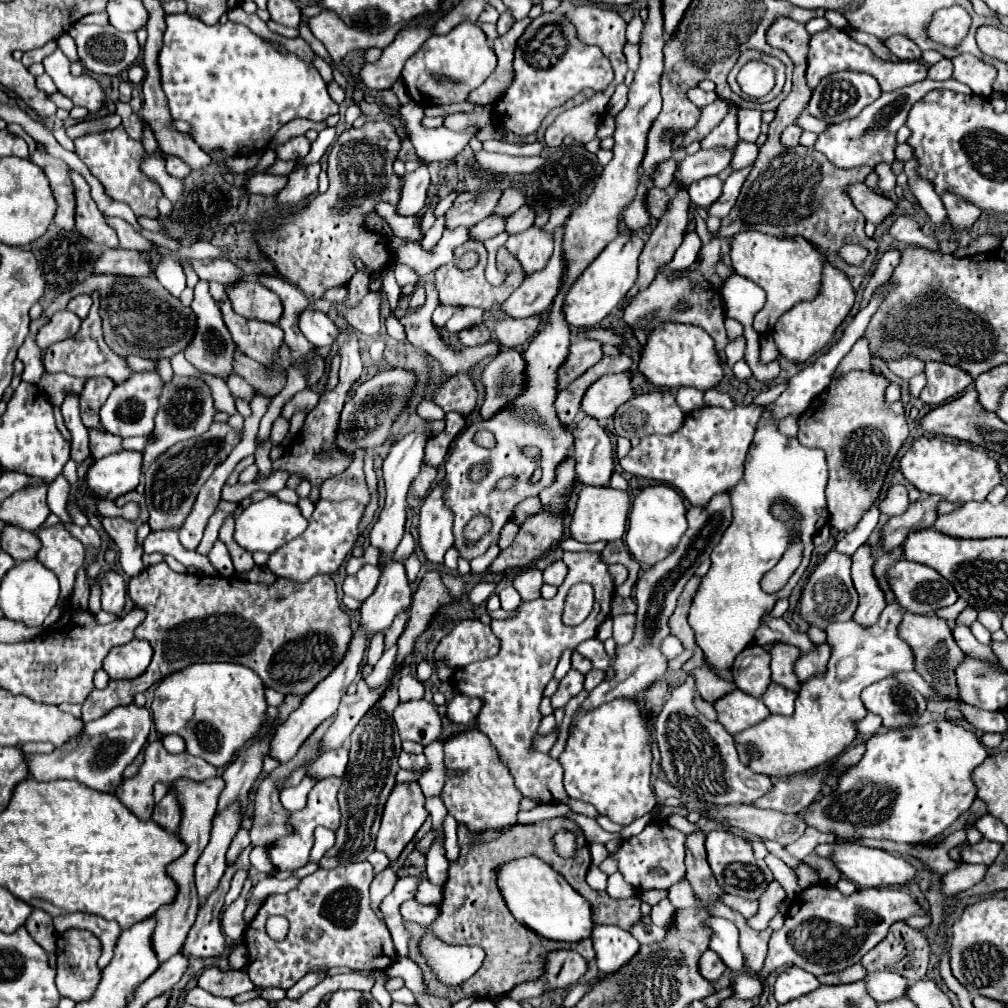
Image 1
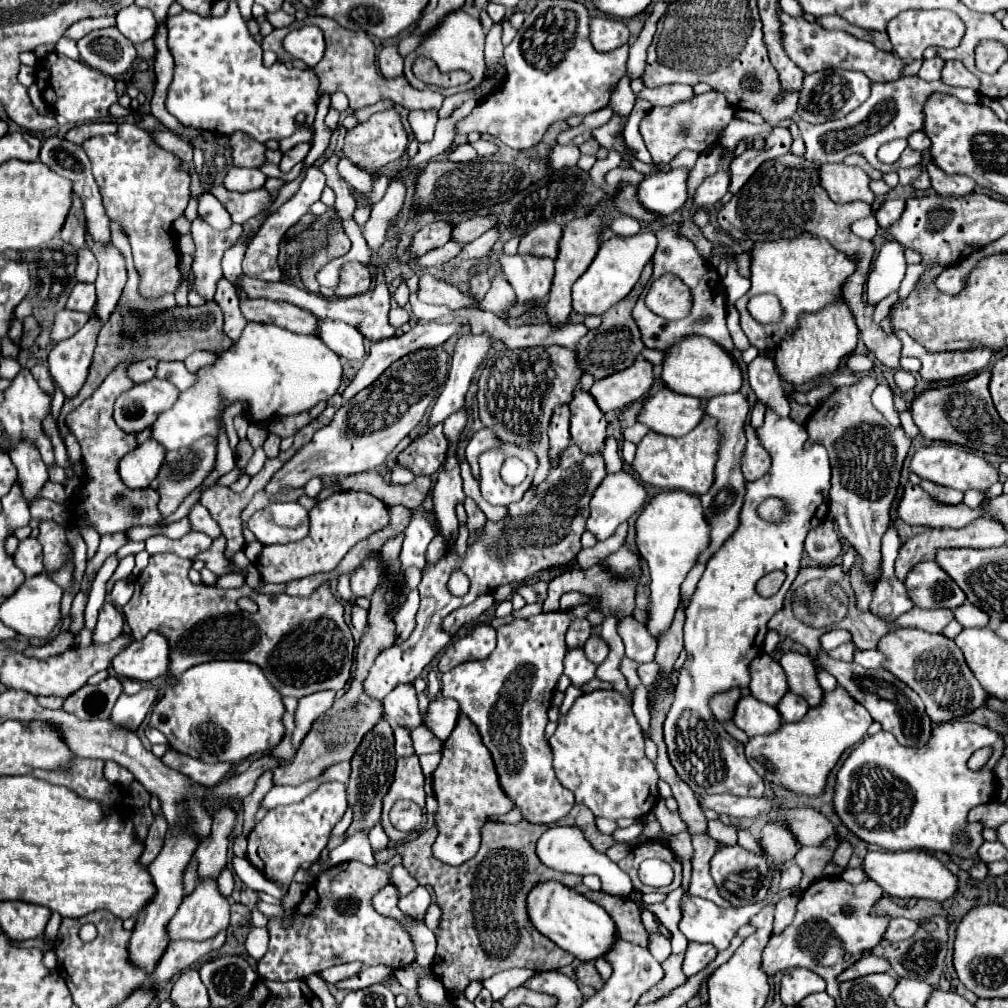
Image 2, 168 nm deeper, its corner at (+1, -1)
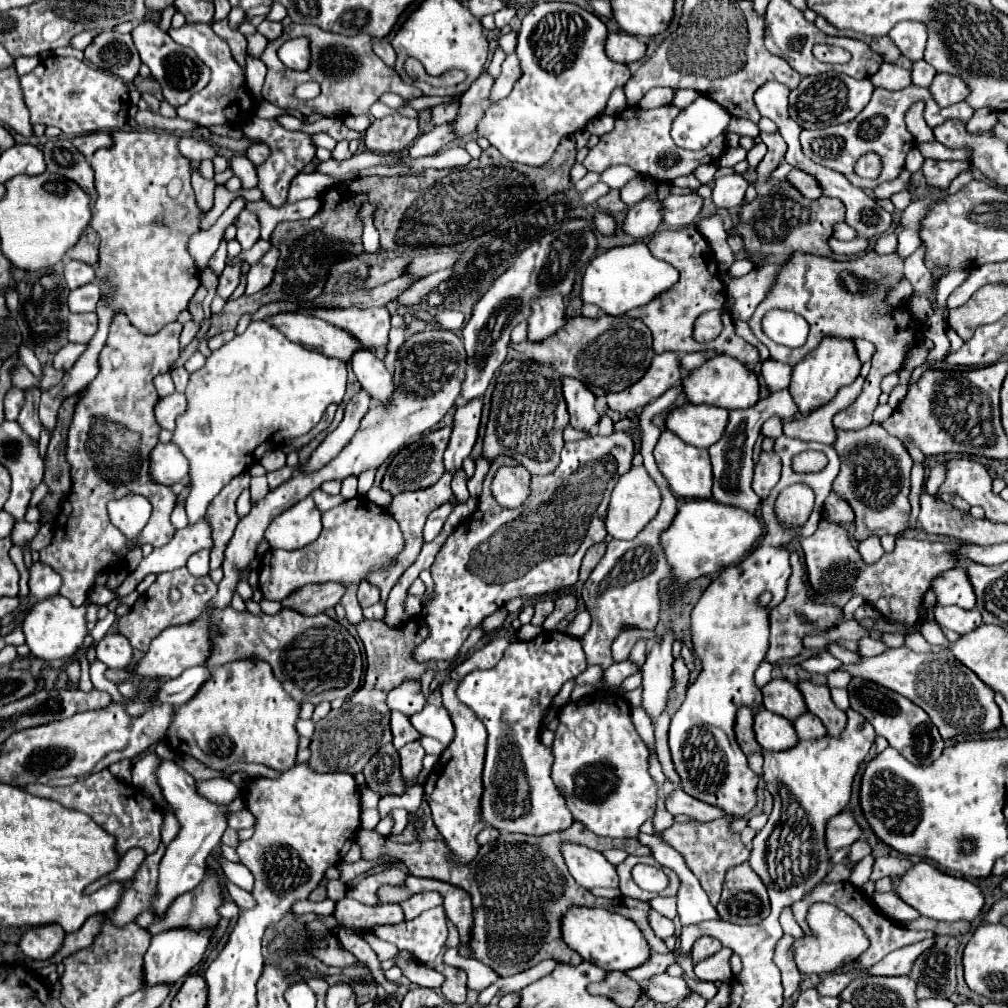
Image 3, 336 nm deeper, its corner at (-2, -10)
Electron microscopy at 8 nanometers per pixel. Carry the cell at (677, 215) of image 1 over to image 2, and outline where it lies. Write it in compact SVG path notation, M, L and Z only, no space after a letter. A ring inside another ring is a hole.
M649 261L643 269L643 277L639 279L639 285L635 285L635 289L623 299L619 301L619 305L613 305L605 315L603 315L603 323L599 329L595 331L589 331L577 345L577 357L579 357L579 365L583 371L591 373L595 379L603 379L607 375L613 375L617 371L623 371L627 369L629 365L633 365L633 361L637 359L639 351L643 349L643 343L641 343L641 333L631 317L631 309L633 305L637 303L645 283L651 279L651 273L653 273L653 263Z

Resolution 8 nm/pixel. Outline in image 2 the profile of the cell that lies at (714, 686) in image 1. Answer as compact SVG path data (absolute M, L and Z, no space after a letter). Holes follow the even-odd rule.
M733 687L729 691L723 691L723 693L717 693L717 695L711 697L709 709L717 717L717 721L731 719L731 713L735 711L735 705L737 705L739 697L741 697L741 691L737 687Z

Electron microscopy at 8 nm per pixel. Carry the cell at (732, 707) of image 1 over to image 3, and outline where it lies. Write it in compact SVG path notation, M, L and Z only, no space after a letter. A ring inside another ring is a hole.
M764 708L760 712L756 712L754 732L756 732L758 744L764 750L780 752L780 750L788 750L790 746L798 744L798 736L796 736L792 722L786 720L784 716L768 712Z

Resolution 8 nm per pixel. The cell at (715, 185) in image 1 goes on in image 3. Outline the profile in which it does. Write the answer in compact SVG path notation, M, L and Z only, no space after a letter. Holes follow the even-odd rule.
M730 174L730 176L716 178L712 200L718 208L728 208L730 210L734 206L742 206L746 188L748 188L748 182L740 174Z

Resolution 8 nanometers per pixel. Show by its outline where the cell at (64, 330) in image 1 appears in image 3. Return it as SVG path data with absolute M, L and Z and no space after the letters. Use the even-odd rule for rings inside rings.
M96 312L86 314L70 314L68 318L68 340L86 344L98 330L98 316Z

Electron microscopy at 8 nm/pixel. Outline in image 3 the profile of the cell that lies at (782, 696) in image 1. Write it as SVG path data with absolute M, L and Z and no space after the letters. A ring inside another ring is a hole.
M810 712L802 714L802 718L796 718L794 720L794 728L796 728L800 740L816 740L816 738L824 738L826 736L826 728L824 728L822 720L818 720Z

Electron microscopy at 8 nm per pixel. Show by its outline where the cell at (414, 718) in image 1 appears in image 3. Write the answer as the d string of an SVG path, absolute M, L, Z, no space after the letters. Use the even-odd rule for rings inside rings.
M404 680L400 686L390 690L388 694L388 708L400 710L404 714L416 714L426 704L426 698L422 694L418 680Z

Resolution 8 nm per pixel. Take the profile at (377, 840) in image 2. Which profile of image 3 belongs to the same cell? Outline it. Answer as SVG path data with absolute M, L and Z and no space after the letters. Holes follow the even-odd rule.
M392 810L392 818L394 818L394 834L398 836L406 828L410 814L408 810Z

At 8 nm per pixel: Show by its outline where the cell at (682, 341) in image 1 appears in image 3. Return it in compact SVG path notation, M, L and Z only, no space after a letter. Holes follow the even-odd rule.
M724 354L692 370L690 376L682 380L682 384L684 384L684 394L692 404L710 404L726 410L738 410L738 408L752 408L760 400L758 376L736 358Z

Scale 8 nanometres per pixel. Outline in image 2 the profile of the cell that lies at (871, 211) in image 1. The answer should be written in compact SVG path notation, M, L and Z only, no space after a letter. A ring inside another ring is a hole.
M821 165L821 185L835 203L863 201L873 203L875 193L869 189L869 177L859 167Z

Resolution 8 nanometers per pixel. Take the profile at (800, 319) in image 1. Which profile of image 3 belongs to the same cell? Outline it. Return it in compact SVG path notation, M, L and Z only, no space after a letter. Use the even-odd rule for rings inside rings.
M826 338L808 358L798 362L794 366L792 382L790 382L790 394L794 396L794 402L798 406L800 414L810 414L812 410L828 404L842 386L852 384L860 376L862 362L856 356L856 348L852 342L846 340L836 340L836 338Z

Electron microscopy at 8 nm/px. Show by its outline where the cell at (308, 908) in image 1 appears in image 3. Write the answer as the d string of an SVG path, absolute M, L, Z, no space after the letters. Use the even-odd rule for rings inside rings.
M436 906L428 912L422 912L422 916L416 920L394 926L378 926L372 932L382 940L392 942L400 950L418 954L420 962L430 964L442 952L448 940L446 912L444 906Z

